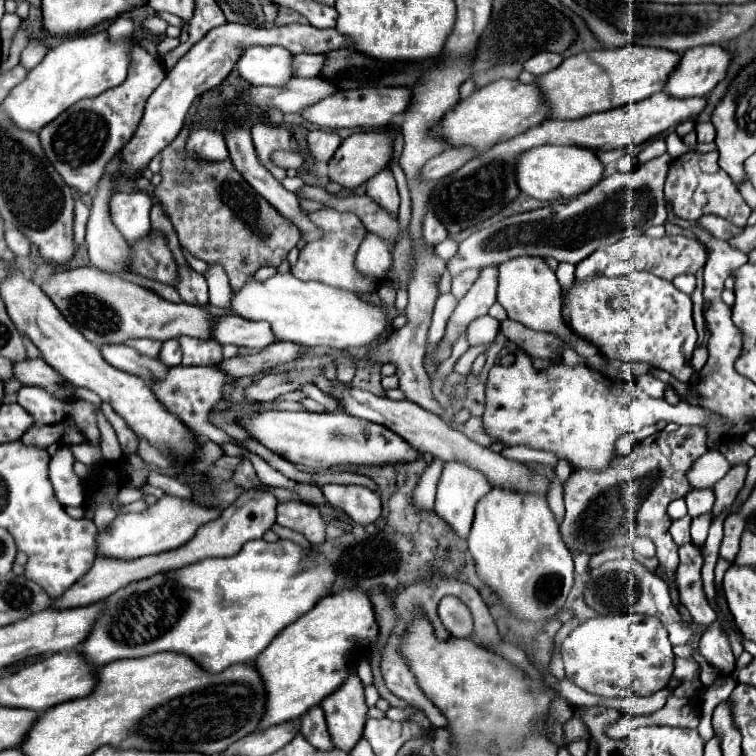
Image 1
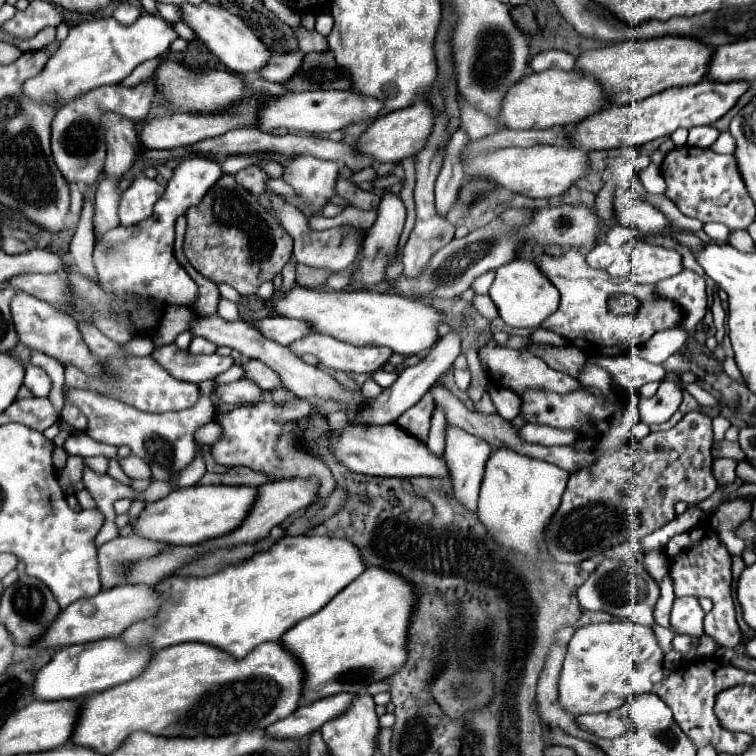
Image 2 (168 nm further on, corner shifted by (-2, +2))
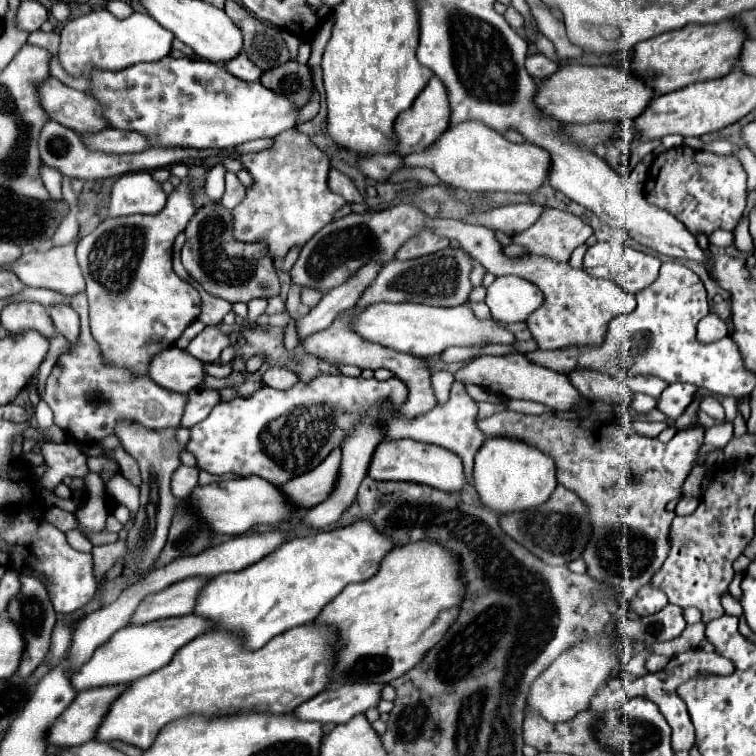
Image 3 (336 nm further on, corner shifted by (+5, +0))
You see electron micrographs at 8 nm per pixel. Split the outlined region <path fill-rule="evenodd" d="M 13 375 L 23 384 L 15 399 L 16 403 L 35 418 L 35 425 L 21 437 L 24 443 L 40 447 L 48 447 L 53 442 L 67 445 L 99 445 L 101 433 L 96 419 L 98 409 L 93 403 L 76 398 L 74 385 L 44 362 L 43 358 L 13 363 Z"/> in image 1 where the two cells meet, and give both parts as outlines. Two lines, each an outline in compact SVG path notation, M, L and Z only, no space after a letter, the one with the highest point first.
M41 357L13 363L13 375L21 384L41 388L57 401L71 403L79 401L74 394L74 385L67 382L67 379L58 374Z
M22 385L18 391L16 403L27 410L35 418L35 425L22 435L24 443L33 446L48 447L51 444L95 444L100 443L100 430L97 424L97 408L91 402L80 399L74 402L57 401L41 388Z

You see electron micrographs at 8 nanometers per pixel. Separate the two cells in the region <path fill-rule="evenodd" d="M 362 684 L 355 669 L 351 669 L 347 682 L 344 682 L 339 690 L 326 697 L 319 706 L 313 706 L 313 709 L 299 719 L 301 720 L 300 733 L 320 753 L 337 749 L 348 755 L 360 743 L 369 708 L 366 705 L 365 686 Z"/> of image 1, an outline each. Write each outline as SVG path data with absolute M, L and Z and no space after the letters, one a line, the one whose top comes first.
M351 669L347 682L319 704L335 749L347 755L363 738L367 721L369 707L362 684L355 669Z
M313 706L313 709L301 716L299 720L301 720L300 733L317 751L328 753L335 749L332 739L330 739L322 707Z

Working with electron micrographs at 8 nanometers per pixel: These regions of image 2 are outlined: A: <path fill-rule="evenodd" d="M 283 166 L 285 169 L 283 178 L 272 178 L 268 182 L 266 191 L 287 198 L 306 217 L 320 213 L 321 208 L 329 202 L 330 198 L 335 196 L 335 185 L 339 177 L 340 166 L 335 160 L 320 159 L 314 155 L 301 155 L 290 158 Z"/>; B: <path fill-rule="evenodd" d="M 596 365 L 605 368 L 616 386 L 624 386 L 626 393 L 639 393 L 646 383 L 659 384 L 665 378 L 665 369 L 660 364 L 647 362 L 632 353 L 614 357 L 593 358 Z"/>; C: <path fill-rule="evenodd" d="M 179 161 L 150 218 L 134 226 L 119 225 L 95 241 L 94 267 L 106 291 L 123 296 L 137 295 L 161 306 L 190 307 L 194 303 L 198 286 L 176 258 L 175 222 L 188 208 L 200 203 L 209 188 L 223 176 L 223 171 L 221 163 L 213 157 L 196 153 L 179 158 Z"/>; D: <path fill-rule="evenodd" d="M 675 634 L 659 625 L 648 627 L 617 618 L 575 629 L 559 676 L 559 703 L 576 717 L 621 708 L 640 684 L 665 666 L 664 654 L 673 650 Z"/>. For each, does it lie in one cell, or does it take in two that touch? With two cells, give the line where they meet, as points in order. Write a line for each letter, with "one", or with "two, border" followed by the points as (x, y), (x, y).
A: two, border (282, 179), (296, 193), (294, 196), (288, 195), (285, 197)
B: one
C: one
D: two, border (652, 627), (651, 629), (657, 644), (665, 653)

